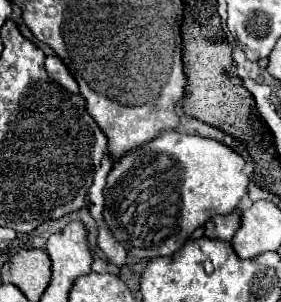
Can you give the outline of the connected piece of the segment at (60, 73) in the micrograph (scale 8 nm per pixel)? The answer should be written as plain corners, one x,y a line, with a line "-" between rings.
56,55
46,57
46,71
50,75
50,79
54,79
56,83
60,83
62,87
66,87
70,93
78,93
78,83
76,79
70,75
68,67
64,63
60,63
60,59

